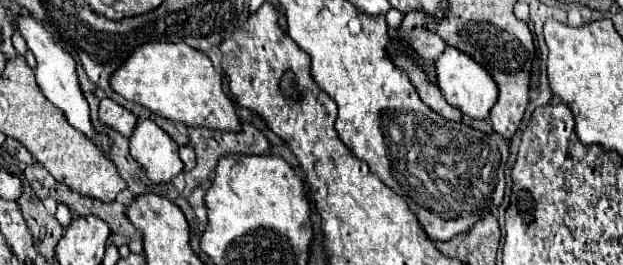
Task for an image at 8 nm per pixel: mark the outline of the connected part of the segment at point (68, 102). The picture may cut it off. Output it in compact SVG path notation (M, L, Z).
M19 17L17 21L17 27L21 31L21 35L25 37L27 41L27 47L33 51L33 55L37 57L37 67L35 67L35 75L37 75L37 83L41 87L41 91L45 93L45 97L65 113L67 121L77 129L81 131L87 139L91 139L93 143L97 145L103 145L103 147L111 147L113 141L109 135L105 133L99 133L93 123L91 123L91 117L89 117L89 103L79 87L79 79L77 79L77 63L73 59L73 55L61 45L61 41L51 35L39 21L35 21L33 17Z

